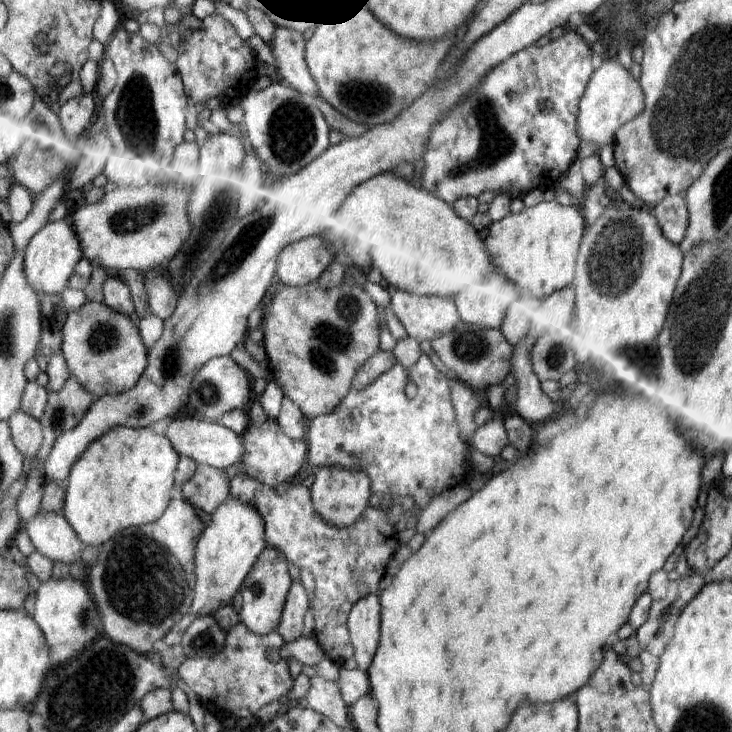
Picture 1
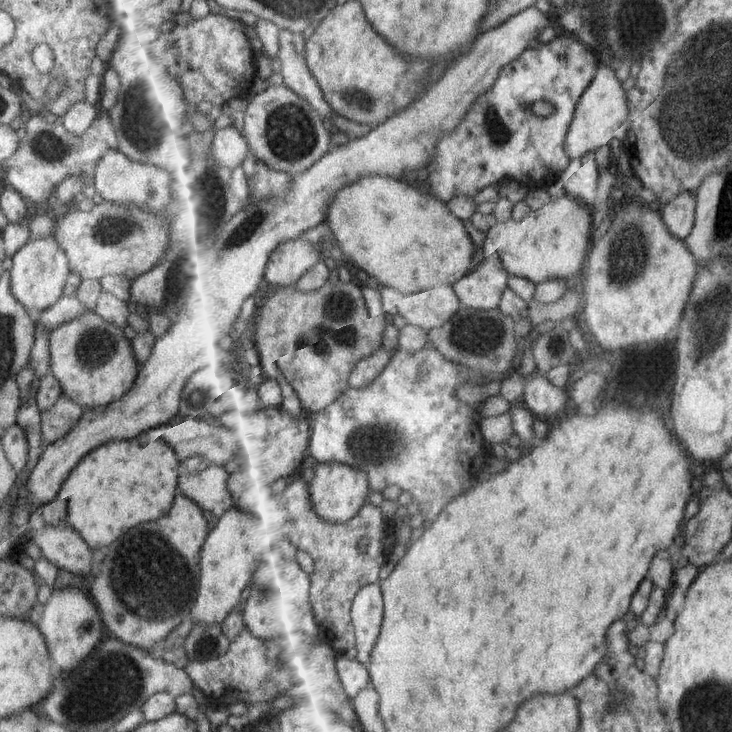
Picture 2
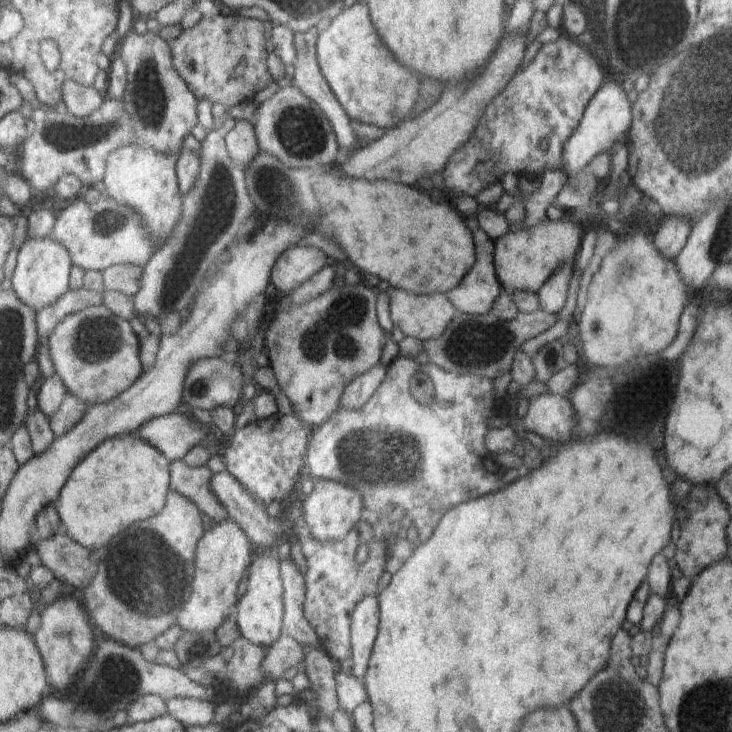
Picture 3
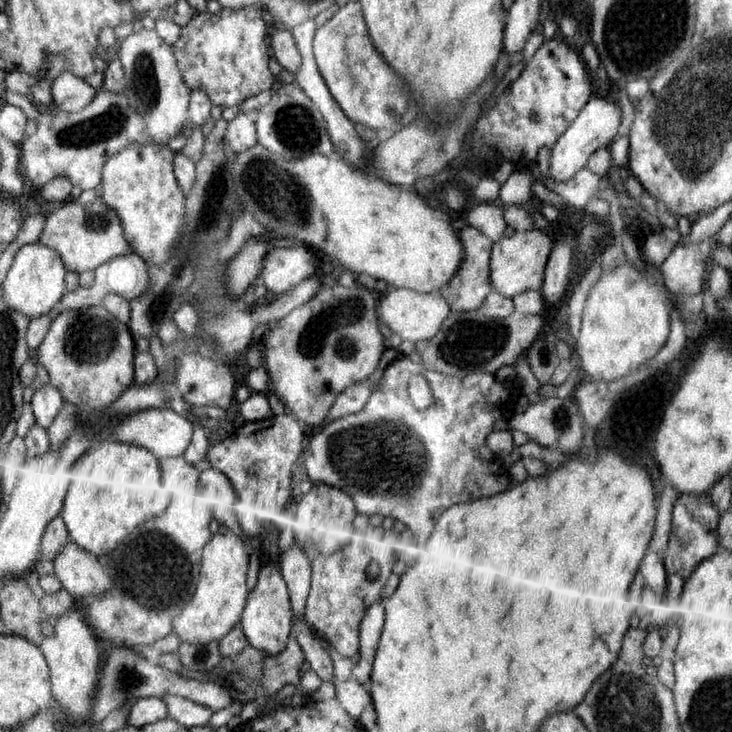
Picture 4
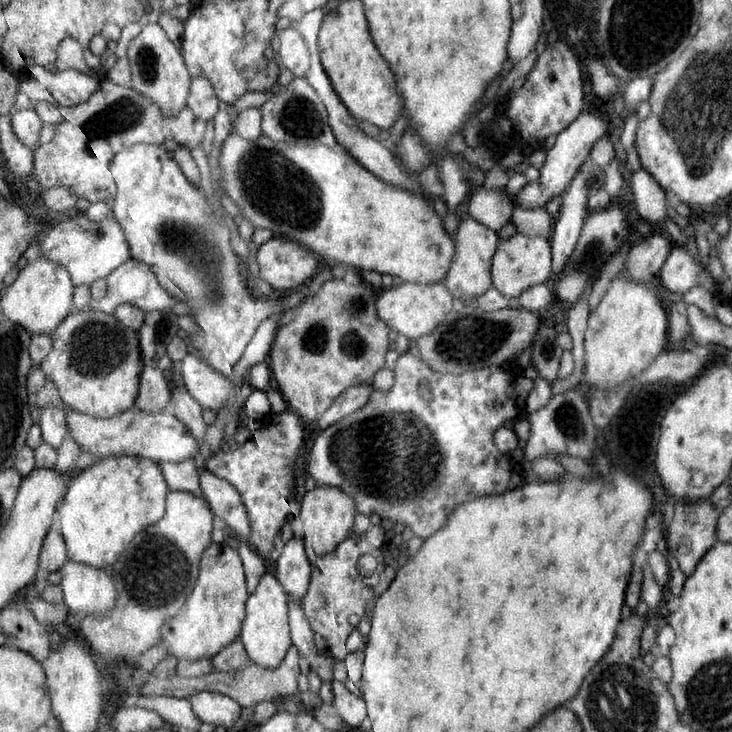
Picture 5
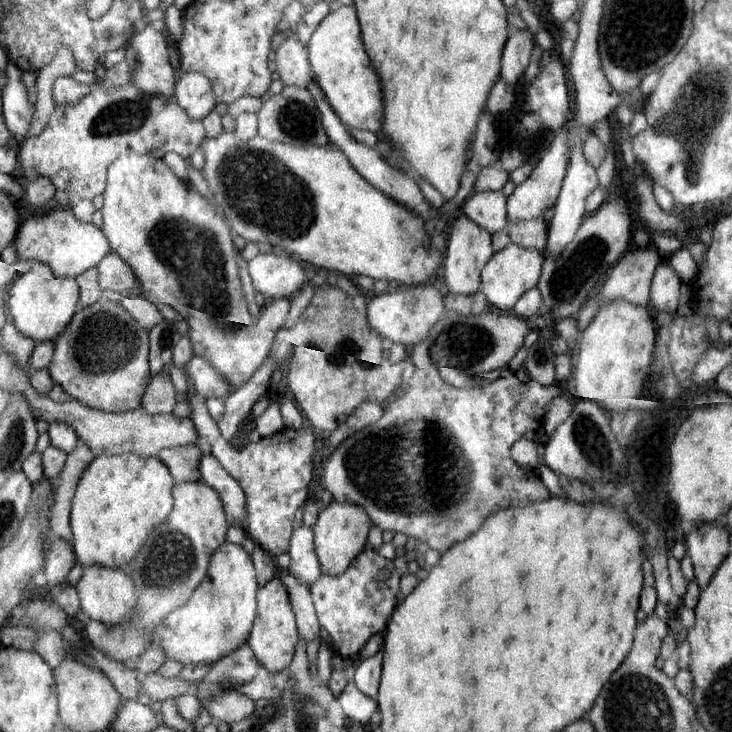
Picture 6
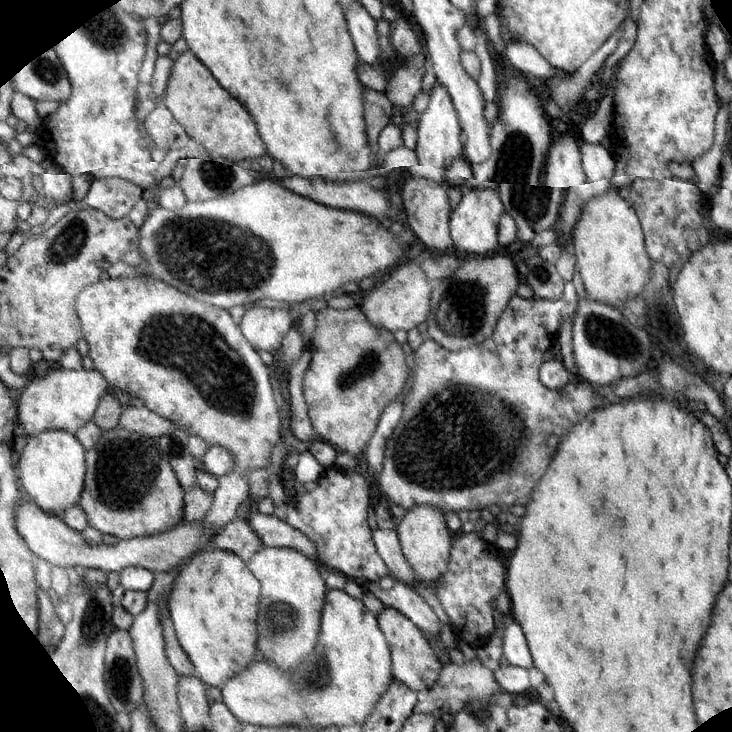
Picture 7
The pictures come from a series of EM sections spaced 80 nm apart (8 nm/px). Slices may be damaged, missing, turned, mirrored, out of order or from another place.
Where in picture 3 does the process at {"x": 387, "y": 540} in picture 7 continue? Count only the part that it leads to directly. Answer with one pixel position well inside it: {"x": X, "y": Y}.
{"x": 296, "y": 626}

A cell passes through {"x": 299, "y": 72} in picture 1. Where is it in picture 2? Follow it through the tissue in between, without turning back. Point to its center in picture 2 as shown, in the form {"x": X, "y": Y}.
{"x": 292, "y": 59}

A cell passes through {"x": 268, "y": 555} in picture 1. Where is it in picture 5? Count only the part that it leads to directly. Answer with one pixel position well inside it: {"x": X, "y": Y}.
{"x": 265, "y": 636}

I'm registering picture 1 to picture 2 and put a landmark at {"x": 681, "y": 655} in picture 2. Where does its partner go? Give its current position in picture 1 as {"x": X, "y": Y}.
{"x": 681, "y": 667}

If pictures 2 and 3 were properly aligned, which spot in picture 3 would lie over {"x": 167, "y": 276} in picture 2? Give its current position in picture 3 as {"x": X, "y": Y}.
{"x": 171, "y": 266}

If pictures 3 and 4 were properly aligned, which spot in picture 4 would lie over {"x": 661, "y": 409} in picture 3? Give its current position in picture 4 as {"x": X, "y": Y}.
{"x": 656, "y": 408}

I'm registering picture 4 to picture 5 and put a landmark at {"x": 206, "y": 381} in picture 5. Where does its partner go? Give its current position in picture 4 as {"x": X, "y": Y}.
{"x": 198, "y": 373}

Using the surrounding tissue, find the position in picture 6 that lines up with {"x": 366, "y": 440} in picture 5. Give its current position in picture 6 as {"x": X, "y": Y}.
{"x": 381, "y": 449}

